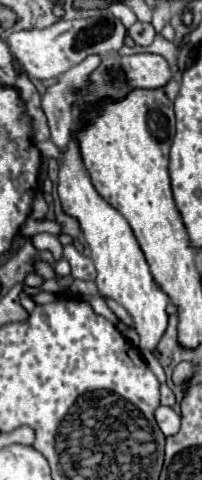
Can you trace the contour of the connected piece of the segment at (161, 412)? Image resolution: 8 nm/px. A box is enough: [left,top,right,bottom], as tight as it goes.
[156,406,180,436]

